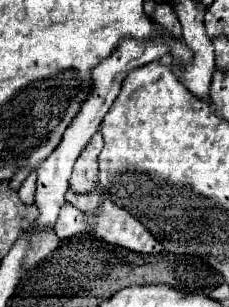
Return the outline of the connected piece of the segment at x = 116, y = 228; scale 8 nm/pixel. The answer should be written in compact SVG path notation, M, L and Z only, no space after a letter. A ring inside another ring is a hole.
M103 200L99 210L99 238L107 244L139 254L157 254L163 250L163 246L137 218L109 200Z

